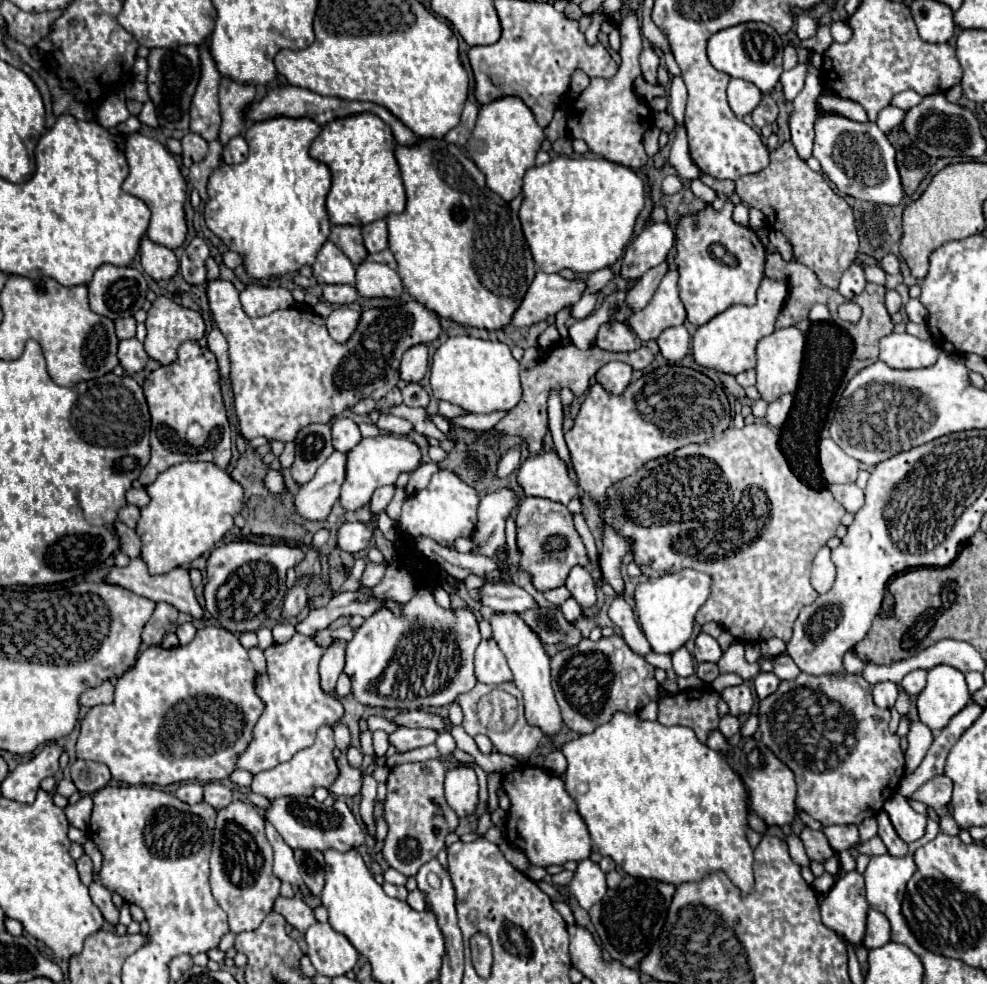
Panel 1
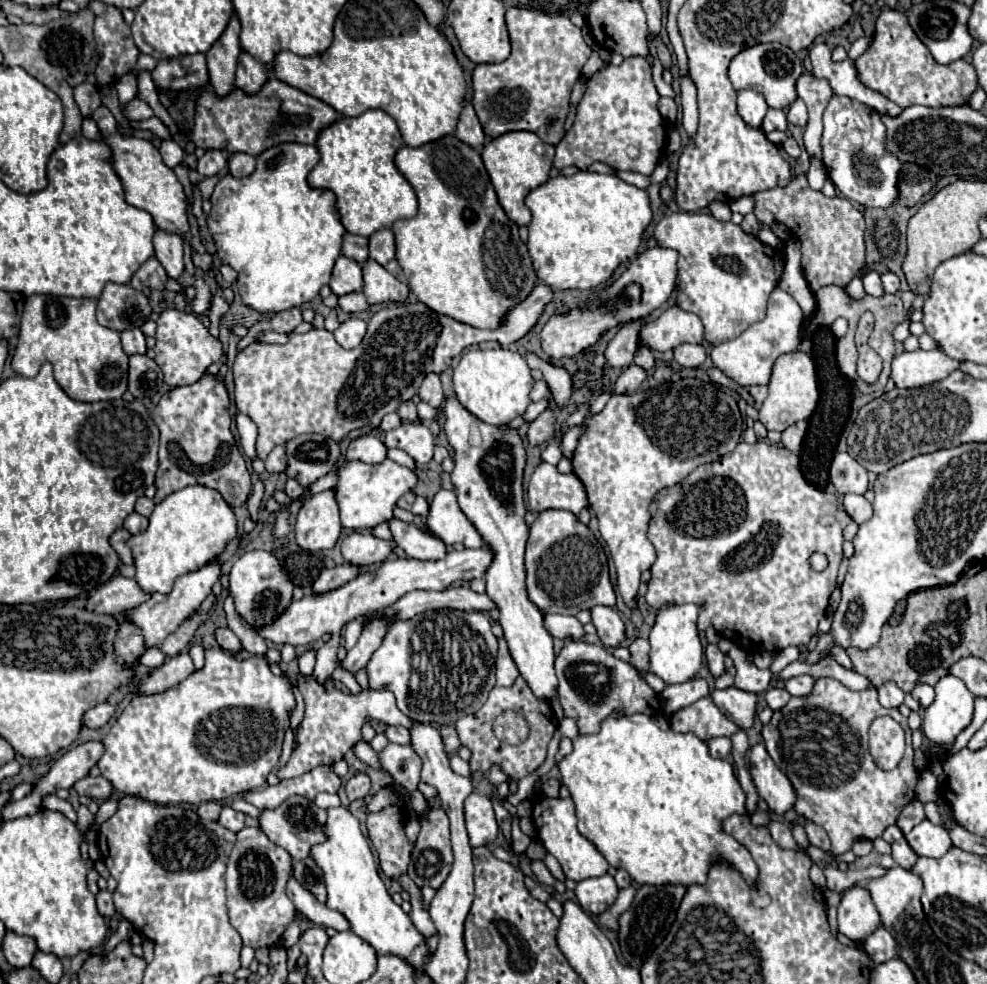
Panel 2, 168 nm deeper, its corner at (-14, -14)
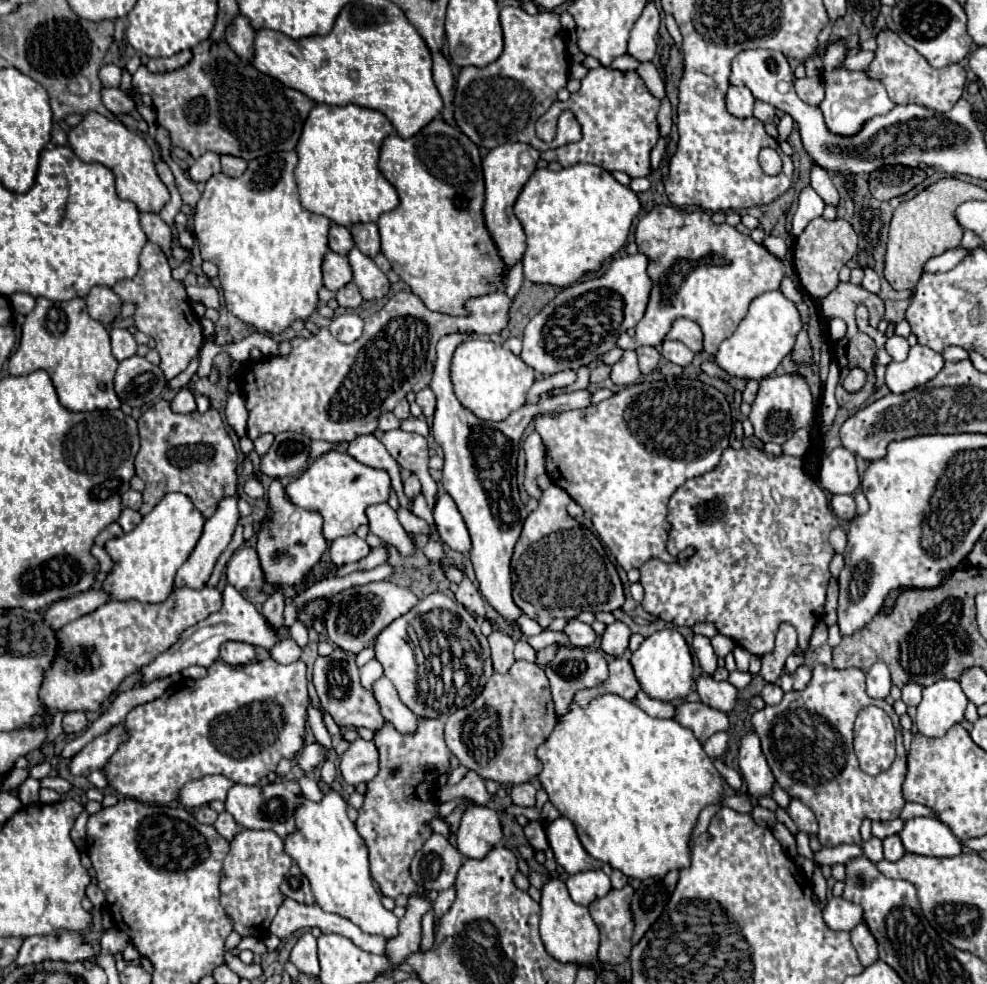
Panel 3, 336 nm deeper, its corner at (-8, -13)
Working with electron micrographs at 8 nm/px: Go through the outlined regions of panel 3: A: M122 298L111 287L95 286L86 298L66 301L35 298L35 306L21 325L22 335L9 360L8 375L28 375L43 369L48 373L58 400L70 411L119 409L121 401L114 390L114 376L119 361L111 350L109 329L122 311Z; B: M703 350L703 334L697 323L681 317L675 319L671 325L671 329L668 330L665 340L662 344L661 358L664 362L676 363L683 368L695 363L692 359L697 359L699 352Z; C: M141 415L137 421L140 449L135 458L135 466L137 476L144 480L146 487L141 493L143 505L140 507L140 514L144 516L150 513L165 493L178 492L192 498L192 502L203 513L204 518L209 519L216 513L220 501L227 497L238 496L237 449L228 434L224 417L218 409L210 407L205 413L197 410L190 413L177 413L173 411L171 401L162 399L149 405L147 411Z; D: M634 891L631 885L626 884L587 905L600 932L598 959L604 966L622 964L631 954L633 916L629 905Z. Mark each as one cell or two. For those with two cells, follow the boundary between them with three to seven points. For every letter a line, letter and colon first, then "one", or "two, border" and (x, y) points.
A: two, border (85, 298), (84, 301), (88, 314), (108, 329)
B: two, border (665, 340), (675, 339), (681, 341), (696, 356)
C: one
D: one

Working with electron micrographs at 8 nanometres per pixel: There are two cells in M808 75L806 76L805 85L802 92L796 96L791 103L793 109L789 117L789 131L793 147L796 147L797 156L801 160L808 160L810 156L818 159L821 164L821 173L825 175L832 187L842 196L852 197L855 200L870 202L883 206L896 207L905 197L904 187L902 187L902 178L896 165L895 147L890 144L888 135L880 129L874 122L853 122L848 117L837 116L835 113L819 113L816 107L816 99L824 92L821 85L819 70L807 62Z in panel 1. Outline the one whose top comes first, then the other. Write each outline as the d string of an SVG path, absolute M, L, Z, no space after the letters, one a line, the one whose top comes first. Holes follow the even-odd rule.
M807 62L807 66L808 75L804 88L791 102L793 109L788 121L793 147L796 147L797 156L805 161L813 156L814 124L819 113L816 99L824 92L819 70L813 67L810 62Z
M818 113L814 124L812 155L821 164L821 173L842 196L883 206L896 207L905 197L896 165L895 147L874 122L853 122L835 113Z

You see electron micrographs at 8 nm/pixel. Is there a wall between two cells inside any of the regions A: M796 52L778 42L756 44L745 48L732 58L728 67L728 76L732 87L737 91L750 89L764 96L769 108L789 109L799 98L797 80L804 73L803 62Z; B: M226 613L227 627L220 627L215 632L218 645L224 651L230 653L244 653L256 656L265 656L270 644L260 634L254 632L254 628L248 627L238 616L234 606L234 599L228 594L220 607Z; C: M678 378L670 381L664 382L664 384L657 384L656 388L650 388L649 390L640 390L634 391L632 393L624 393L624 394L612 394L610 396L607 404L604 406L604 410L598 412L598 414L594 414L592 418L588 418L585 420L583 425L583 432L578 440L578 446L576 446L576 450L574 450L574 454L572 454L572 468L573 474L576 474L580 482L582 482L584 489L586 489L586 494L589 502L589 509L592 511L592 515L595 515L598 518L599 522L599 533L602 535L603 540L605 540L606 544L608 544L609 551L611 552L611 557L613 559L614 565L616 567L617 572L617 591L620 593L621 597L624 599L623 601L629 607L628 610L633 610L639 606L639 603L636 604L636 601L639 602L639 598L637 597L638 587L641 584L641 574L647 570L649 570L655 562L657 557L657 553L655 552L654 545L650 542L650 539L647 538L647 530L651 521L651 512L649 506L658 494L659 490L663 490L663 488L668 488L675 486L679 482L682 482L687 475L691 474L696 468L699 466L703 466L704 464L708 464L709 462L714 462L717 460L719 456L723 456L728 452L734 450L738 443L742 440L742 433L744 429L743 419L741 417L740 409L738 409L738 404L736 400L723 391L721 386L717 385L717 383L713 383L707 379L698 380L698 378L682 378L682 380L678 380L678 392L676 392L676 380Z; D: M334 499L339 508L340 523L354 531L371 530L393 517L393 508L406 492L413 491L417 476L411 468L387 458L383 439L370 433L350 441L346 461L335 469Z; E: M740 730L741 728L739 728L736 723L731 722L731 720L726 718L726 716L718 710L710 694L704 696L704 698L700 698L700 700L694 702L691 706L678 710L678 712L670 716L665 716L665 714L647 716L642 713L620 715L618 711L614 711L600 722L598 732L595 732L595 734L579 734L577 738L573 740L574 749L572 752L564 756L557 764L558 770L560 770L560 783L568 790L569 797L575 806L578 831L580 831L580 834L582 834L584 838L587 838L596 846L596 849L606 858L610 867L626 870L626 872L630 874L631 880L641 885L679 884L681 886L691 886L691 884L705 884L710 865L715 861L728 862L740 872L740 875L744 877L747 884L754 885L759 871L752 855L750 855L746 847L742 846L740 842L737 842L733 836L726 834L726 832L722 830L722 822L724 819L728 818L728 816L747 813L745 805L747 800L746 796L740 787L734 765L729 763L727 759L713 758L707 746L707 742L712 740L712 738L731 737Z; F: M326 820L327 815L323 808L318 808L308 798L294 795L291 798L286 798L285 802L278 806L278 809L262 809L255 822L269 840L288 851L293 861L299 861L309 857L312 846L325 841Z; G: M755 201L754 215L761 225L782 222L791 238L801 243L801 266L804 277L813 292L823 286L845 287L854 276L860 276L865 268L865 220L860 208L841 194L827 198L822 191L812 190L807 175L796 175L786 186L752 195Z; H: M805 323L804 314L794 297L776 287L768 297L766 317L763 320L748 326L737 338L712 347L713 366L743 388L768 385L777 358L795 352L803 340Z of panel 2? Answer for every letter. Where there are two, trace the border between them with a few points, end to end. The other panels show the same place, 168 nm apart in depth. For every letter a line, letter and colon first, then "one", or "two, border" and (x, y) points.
A: one
B: two, border (227, 627), (237, 637), (244, 652)
C: one
D: two, border (386, 458), (372, 463), (367, 463), (360, 459), (346, 461)
E: two, border (668, 716), (669, 725), (675, 731), (684, 733), (690, 731), (706, 743)
F: one
G: one
H: one

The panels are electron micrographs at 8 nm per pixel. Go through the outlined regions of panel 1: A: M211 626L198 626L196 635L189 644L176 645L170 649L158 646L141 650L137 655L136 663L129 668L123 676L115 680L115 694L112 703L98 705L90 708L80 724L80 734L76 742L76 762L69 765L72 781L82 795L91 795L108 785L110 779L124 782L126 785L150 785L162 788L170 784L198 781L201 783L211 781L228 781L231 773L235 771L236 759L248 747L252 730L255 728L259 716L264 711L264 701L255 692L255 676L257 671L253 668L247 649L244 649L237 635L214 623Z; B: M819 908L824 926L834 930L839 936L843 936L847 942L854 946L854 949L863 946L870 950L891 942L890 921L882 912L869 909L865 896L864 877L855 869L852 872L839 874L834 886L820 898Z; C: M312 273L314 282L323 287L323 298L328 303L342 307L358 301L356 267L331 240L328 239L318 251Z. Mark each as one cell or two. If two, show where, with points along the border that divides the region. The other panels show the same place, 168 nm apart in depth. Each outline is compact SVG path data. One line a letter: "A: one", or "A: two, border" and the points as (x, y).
A: two, border (77, 759), (100, 761), (107, 767), (112, 778)
B: two, border (869, 909), (866, 915), (863, 945)
C: two, border (354, 285), (335, 283), (322, 286)

